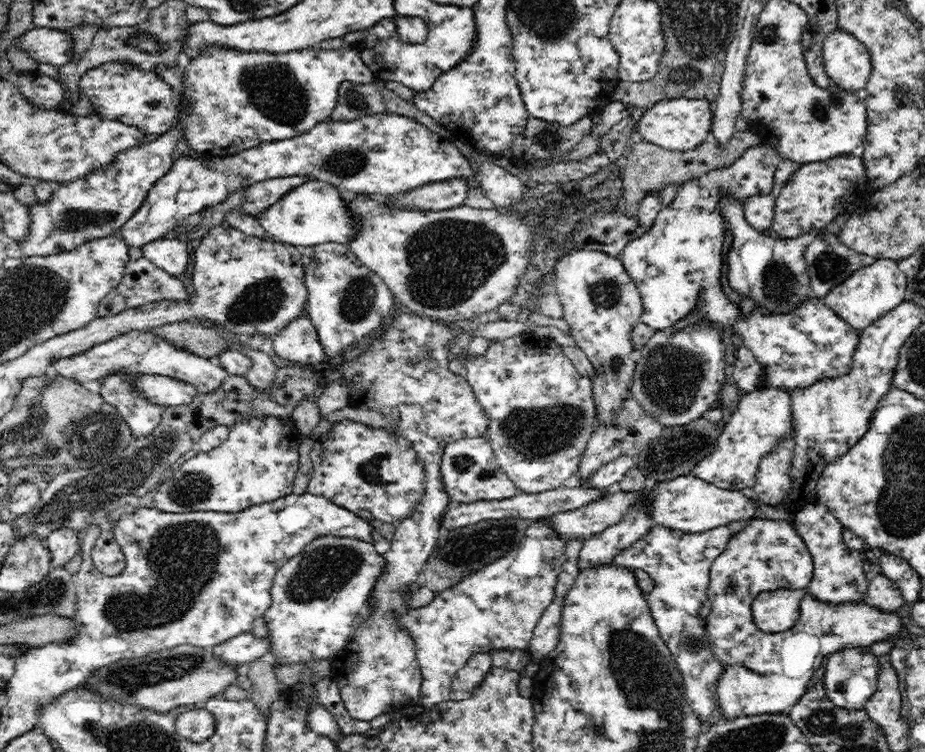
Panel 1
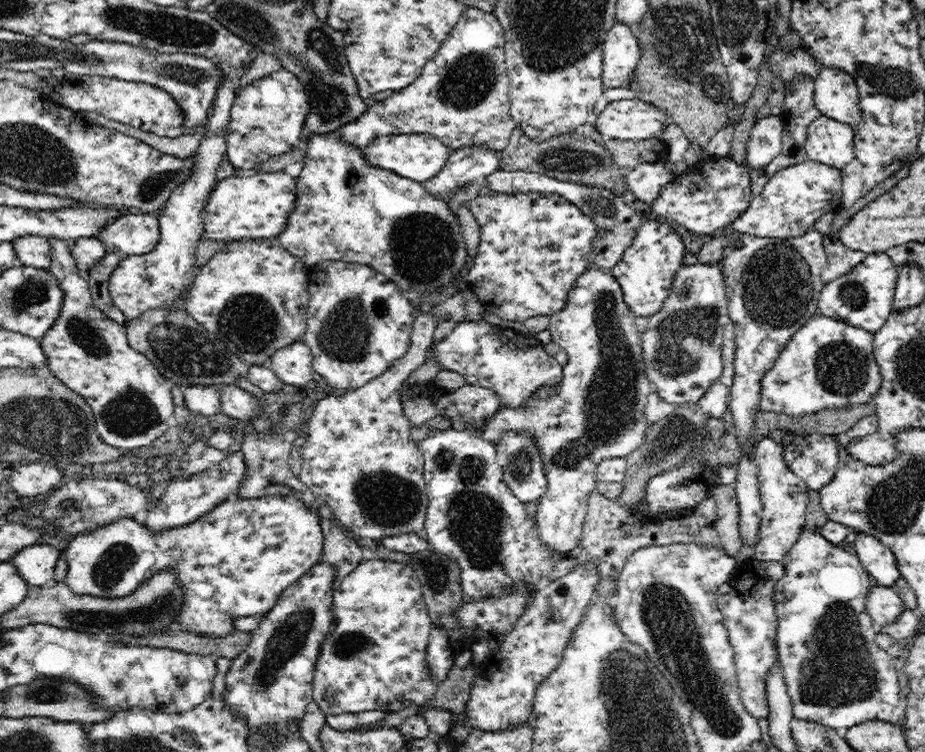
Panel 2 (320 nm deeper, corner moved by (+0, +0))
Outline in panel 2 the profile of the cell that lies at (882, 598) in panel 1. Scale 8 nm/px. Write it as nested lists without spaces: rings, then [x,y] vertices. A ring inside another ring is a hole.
[[[878,584],[871,587],[865,603],[866,612],[877,627],[896,622],[905,609],[903,600],[895,589]]]

